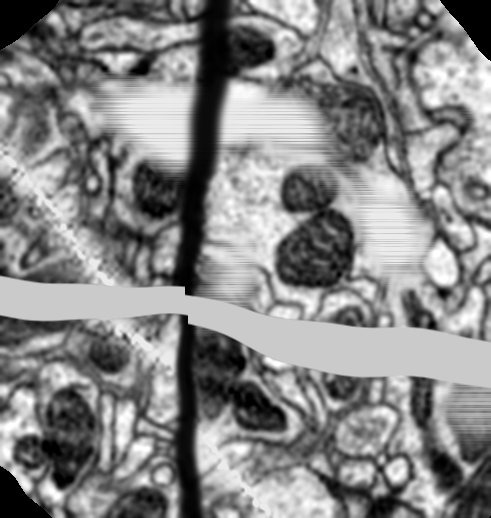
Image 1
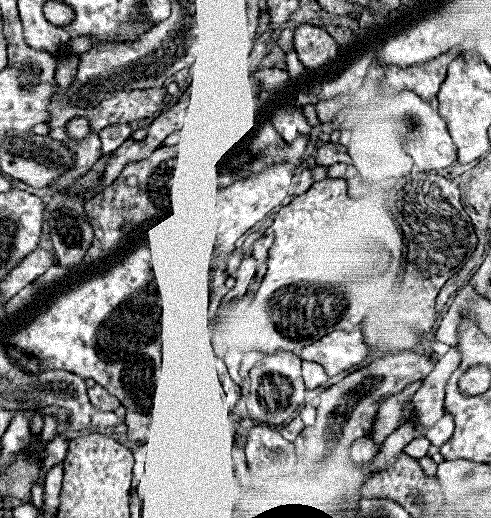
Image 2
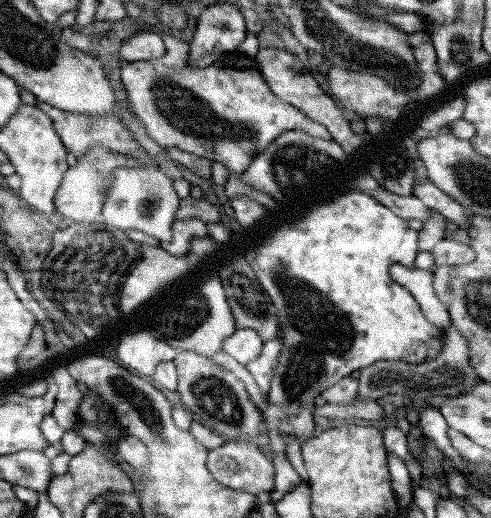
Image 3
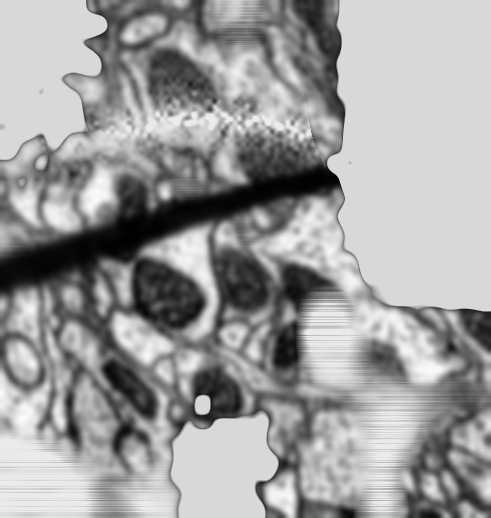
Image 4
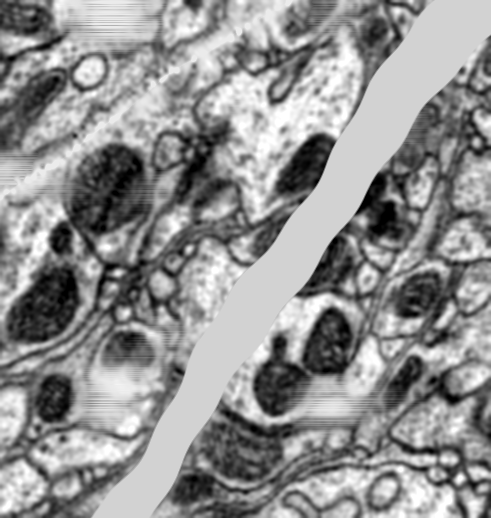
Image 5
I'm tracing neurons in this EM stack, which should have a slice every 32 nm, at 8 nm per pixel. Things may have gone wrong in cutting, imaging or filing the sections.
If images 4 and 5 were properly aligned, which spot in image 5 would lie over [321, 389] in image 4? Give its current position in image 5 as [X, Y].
[431, 201]

